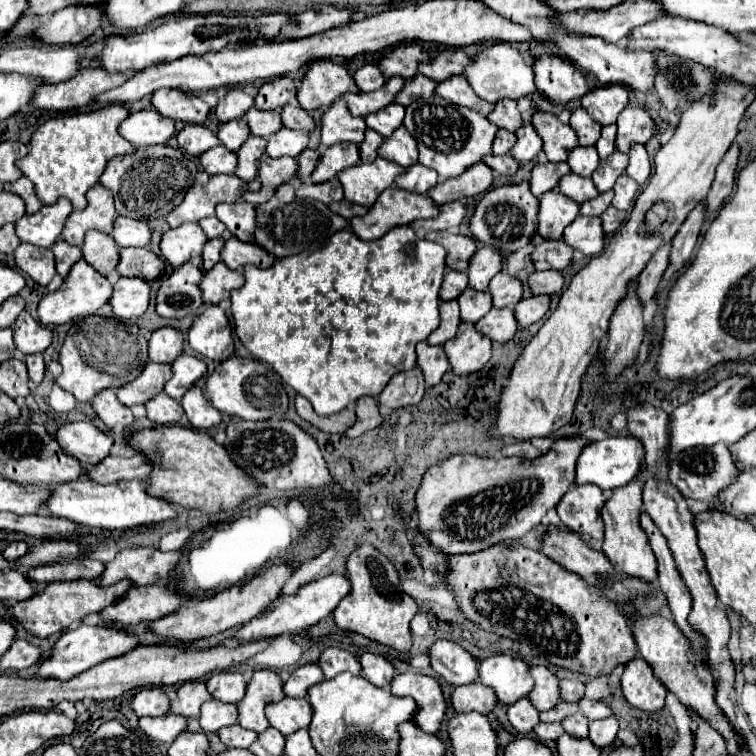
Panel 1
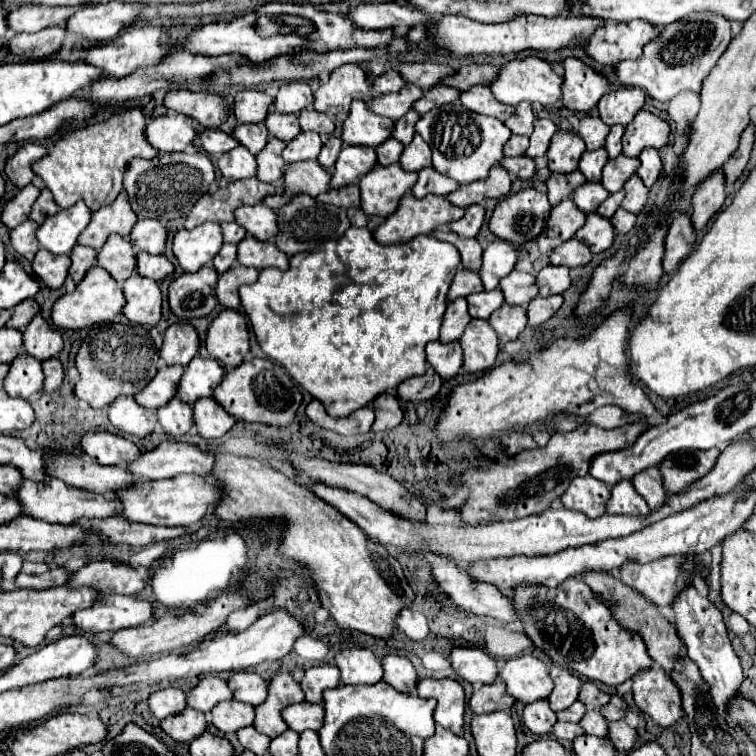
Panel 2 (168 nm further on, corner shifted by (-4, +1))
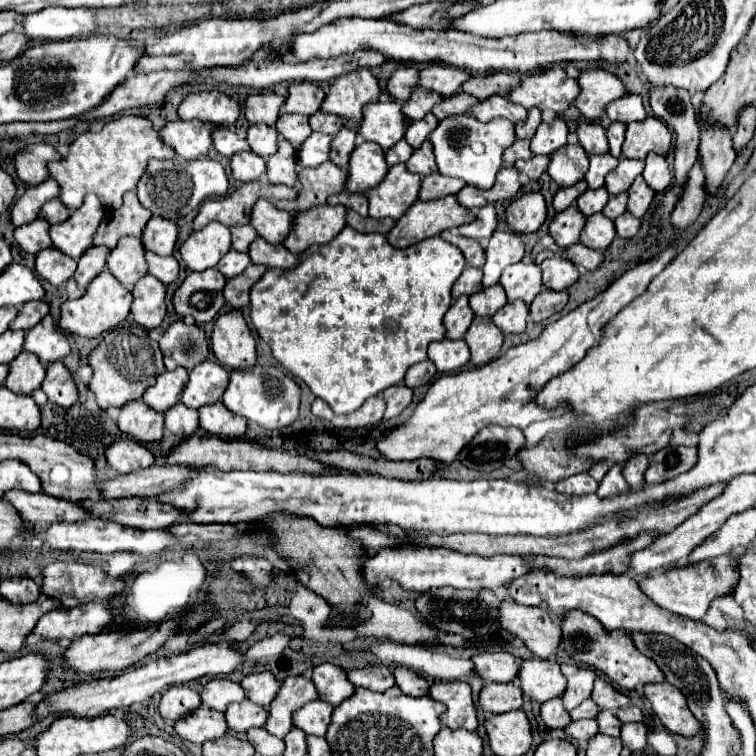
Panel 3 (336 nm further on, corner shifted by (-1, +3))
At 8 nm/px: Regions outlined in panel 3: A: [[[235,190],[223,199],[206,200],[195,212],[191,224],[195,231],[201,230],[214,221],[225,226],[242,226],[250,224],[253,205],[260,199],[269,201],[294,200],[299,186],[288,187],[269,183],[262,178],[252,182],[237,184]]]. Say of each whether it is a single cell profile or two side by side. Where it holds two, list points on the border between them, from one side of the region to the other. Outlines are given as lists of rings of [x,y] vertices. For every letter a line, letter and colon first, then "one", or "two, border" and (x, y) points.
A: one

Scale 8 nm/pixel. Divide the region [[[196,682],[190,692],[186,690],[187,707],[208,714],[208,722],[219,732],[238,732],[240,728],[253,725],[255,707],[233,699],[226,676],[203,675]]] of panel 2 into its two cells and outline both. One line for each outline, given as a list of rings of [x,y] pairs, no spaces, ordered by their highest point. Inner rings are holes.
[[[222,674],[203,675],[196,682],[198,684],[185,693],[187,707],[193,710],[209,714],[216,703],[233,699],[226,676]]]
[[[235,699],[216,703],[208,714],[208,722],[219,732],[238,732],[240,728],[253,725],[255,718],[254,706]]]

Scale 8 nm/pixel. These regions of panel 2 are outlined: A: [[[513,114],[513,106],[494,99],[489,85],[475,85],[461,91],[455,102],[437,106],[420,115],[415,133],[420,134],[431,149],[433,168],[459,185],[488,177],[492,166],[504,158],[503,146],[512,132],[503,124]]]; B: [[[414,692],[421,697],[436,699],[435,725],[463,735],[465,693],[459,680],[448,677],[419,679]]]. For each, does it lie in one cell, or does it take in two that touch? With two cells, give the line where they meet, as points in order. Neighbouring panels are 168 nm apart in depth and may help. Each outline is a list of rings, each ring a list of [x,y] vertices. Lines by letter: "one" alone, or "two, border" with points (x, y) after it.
A: two, border (459, 99), (468, 109), (502, 121)
B: one

